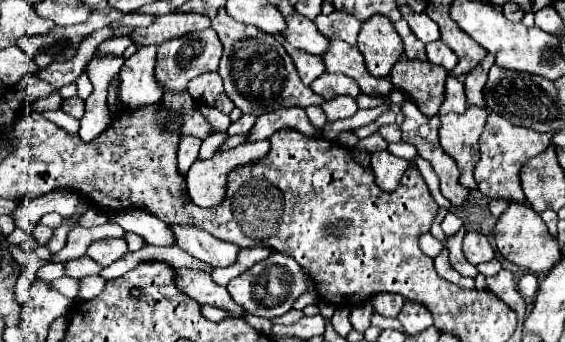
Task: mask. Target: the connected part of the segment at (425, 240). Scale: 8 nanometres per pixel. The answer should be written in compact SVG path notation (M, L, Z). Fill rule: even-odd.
M427 232L427 234L423 234L419 237L419 247L422 252L431 258L435 258L441 250L443 250L443 244L431 234L431 232Z

